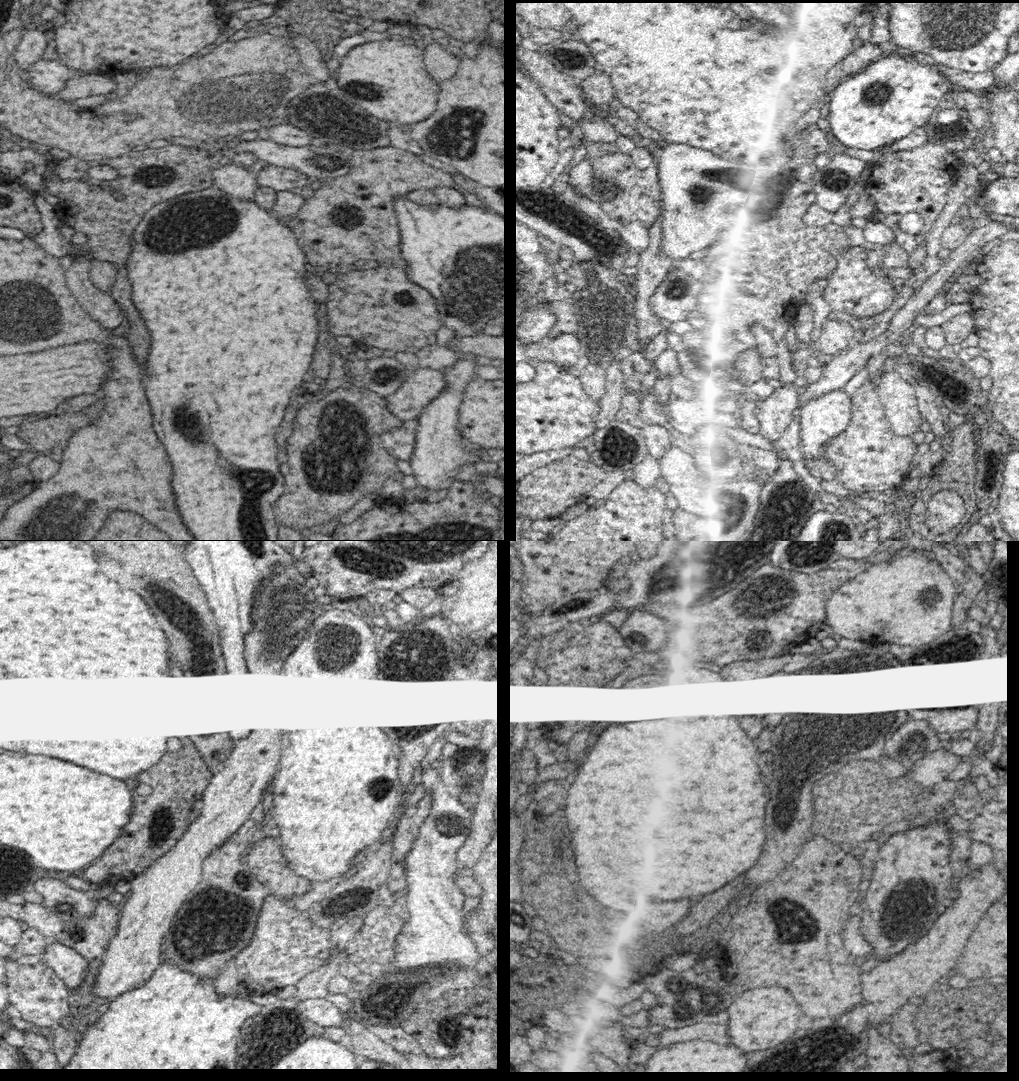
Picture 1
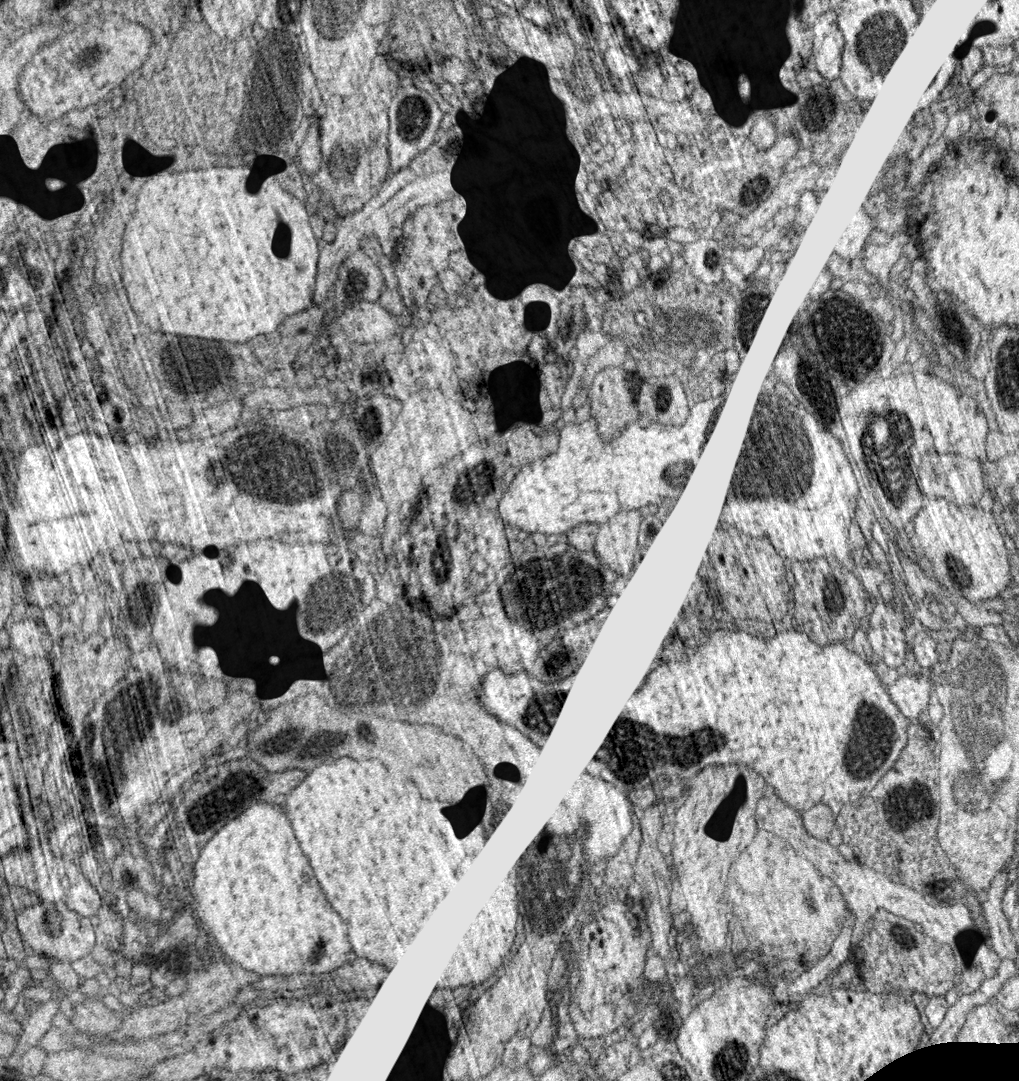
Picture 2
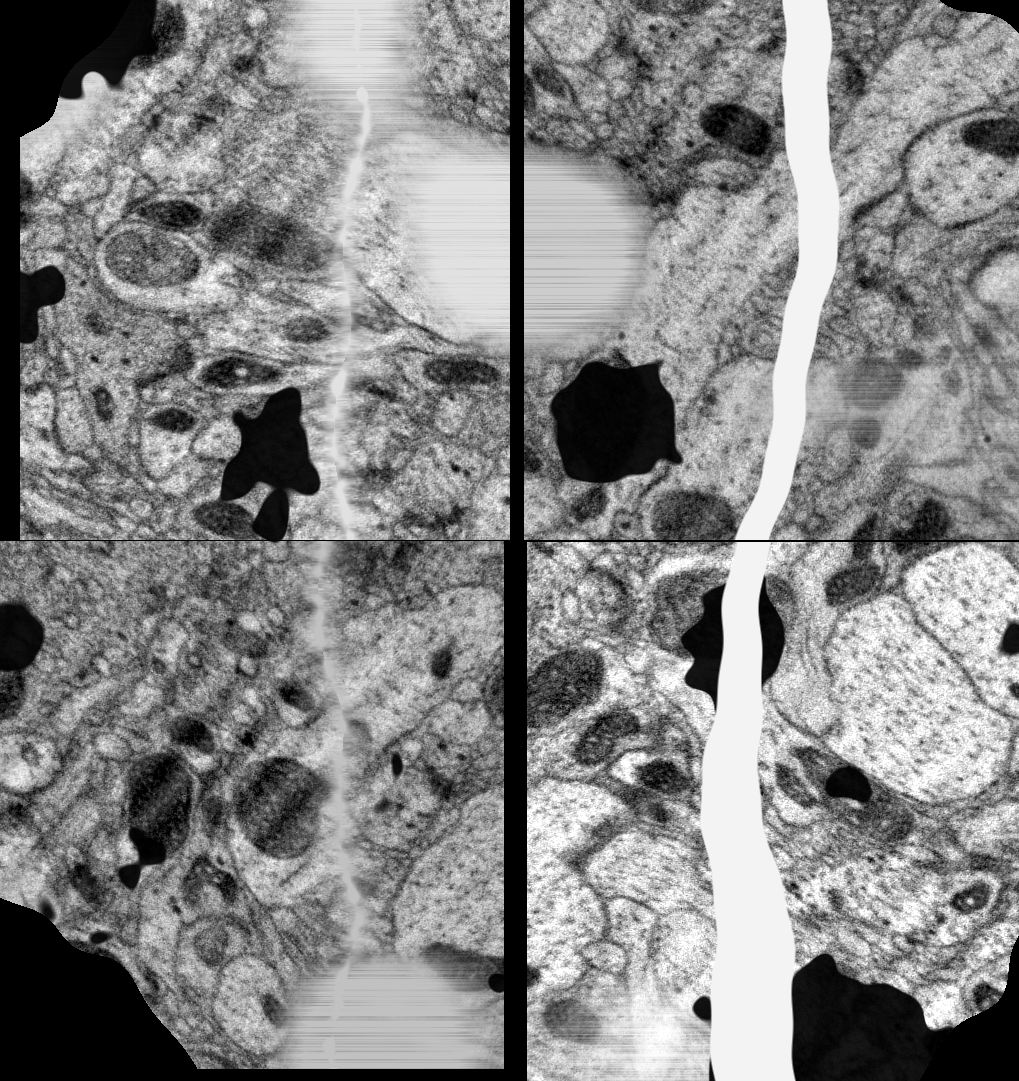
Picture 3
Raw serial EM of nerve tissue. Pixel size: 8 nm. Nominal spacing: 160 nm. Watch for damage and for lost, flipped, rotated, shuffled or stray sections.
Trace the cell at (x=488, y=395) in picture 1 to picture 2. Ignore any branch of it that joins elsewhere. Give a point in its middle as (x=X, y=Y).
(x=613, y=393)

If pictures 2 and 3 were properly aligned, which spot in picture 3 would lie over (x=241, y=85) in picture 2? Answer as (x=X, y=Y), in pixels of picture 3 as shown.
(x=265, y=203)

